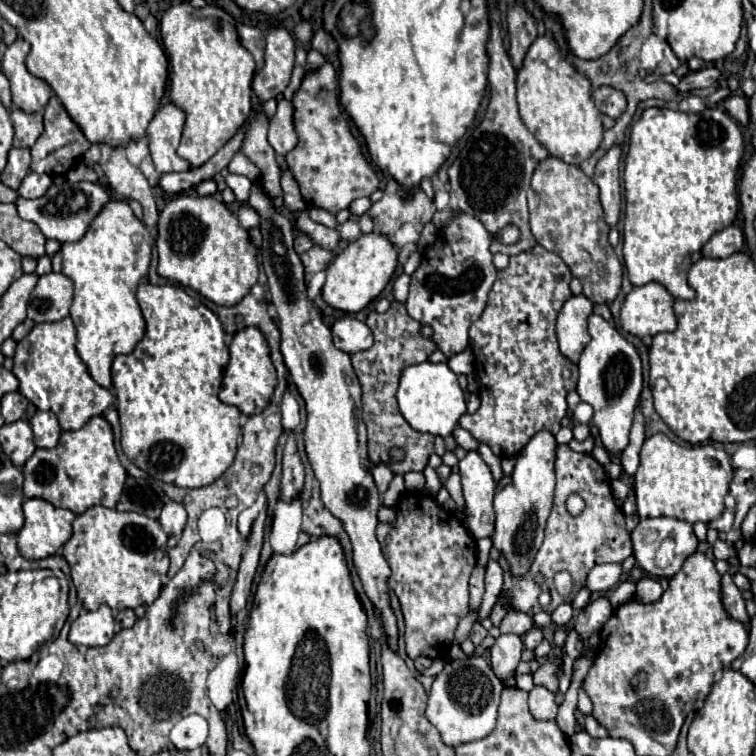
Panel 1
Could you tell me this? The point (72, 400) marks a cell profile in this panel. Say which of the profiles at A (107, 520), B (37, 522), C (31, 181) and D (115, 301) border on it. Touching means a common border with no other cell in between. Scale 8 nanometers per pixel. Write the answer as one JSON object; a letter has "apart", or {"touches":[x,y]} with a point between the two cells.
{"A":"apart","B":"apart","C":"apart","D":{"touches":[82,359]}}

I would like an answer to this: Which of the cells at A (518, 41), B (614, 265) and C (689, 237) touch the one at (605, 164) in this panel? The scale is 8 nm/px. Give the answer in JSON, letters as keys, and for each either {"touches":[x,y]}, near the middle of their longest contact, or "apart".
{"A":"apart","B":{"touches":[600,202]},"C":{"touches":[622,191]}}

